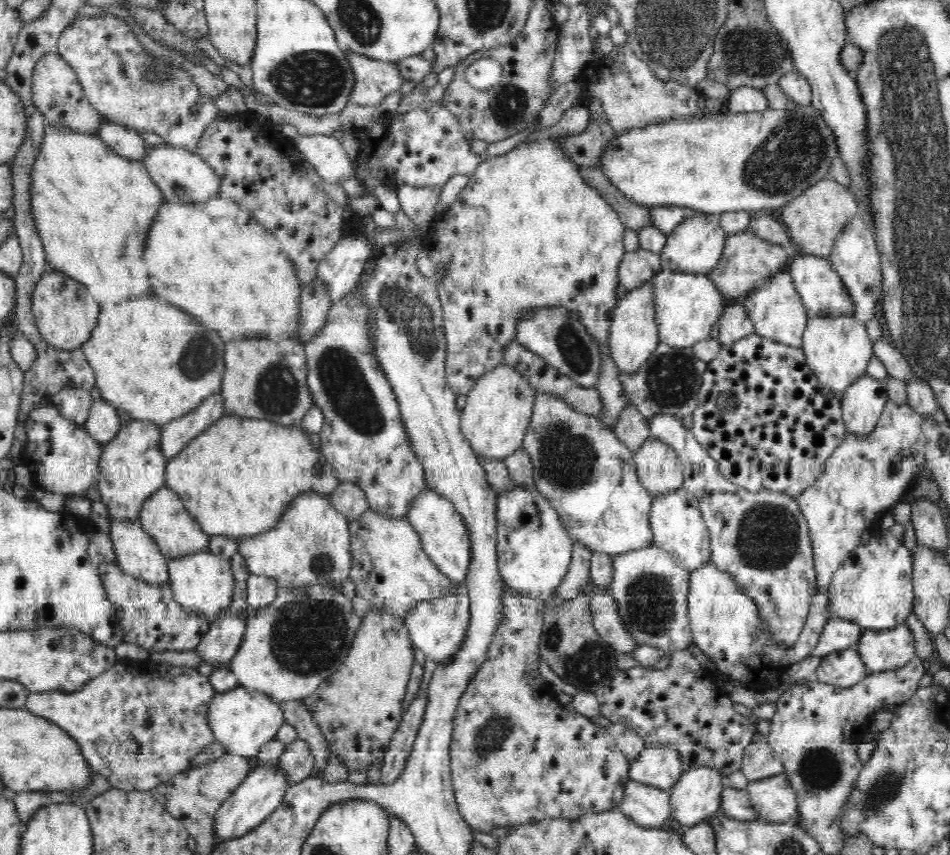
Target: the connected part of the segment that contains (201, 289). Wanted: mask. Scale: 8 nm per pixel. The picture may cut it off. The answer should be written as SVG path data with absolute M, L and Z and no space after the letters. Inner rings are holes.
M214 196L204 204L188 204L182 202L167 201L164 204L164 214L160 214L160 222L158 218L156 222L156 234L152 234L152 246L148 246L148 250L144 250L144 262L150 268L152 274L152 282L156 282L156 294L160 298L164 298L170 304L180 306L182 310L186 310L190 316L194 316L202 326L206 328L214 328L220 332L220 336L224 340L242 339L246 336L251 338L264 338L270 340L297 340L298 329L297 322L299 317L298 307L302 292L302 282L299 282L298 271L294 262L283 253L283 247L278 239L270 233L266 227L262 226L245 208L238 206L236 202L226 199L222 196Z

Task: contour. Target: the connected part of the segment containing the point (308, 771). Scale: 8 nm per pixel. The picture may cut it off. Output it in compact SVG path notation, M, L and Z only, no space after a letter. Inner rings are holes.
M300 738L285 744L278 765L284 769L284 775L291 784L314 775L313 754L308 743Z

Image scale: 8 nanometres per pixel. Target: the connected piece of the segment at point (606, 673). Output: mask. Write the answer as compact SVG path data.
M588 581L575 597L556 598L545 601L543 630L539 642L539 653L548 666L564 682L580 689L593 690L607 685L620 671L616 661L617 650L612 648L596 631L591 614L594 583Z

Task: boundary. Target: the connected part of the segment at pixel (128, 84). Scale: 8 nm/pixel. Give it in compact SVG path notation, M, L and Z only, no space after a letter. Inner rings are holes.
M113 15L82 17L72 22L60 35L56 52L74 69L85 97L99 110L103 118L112 124L132 128L140 134L154 132L164 139L166 145L181 147L195 153L196 144L200 142L204 130L220 113L214 105L214 99L202 96L192 75L182 68L180 74L172 78L172 86L168 86L168 90L160 90L160 86L140 86L140 62L144 62L144 58L148 58L150 52L138 41L128 23Z

